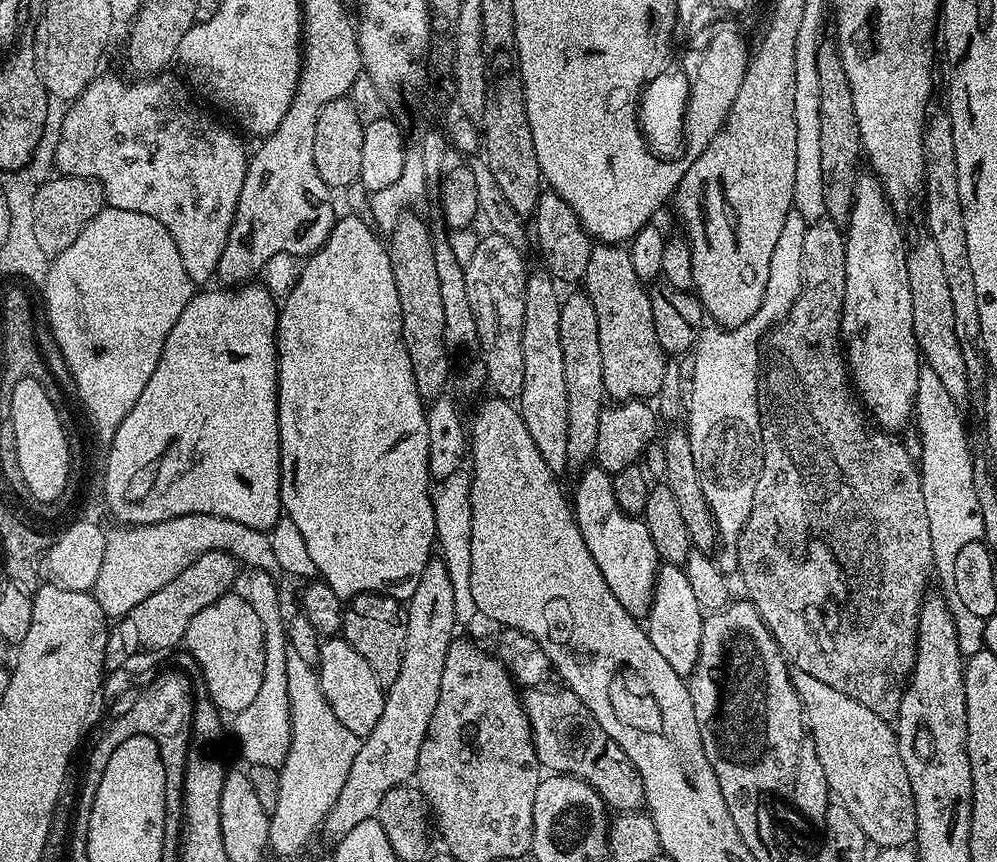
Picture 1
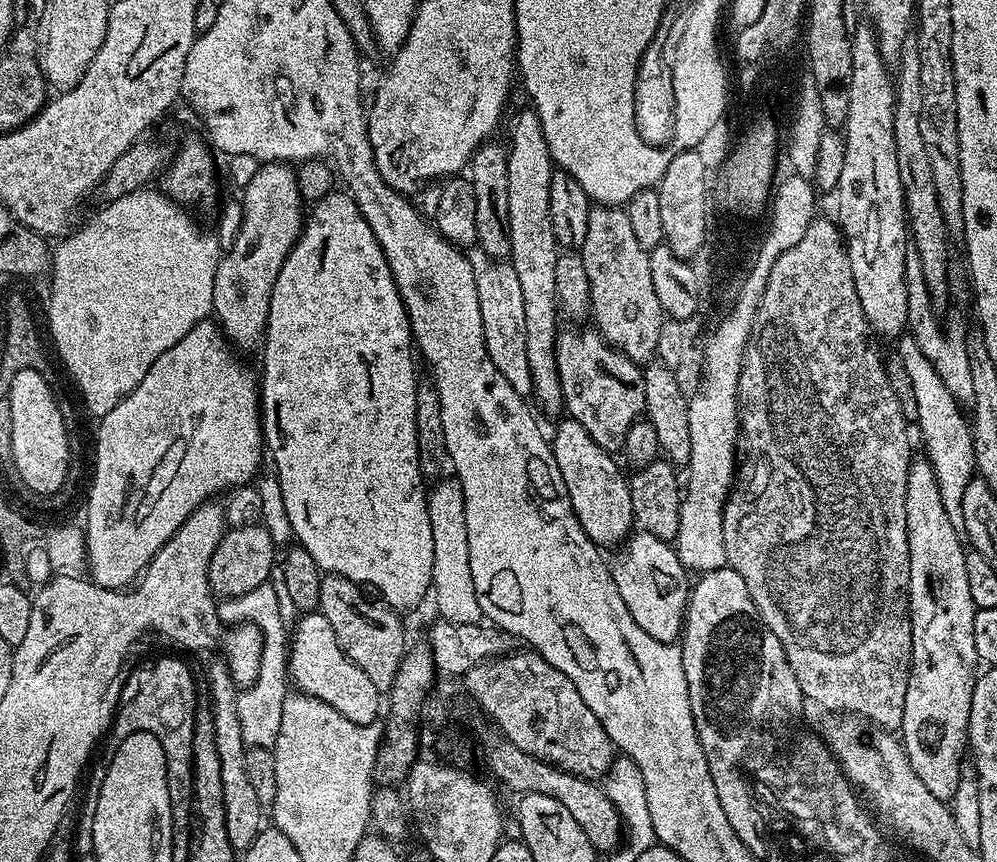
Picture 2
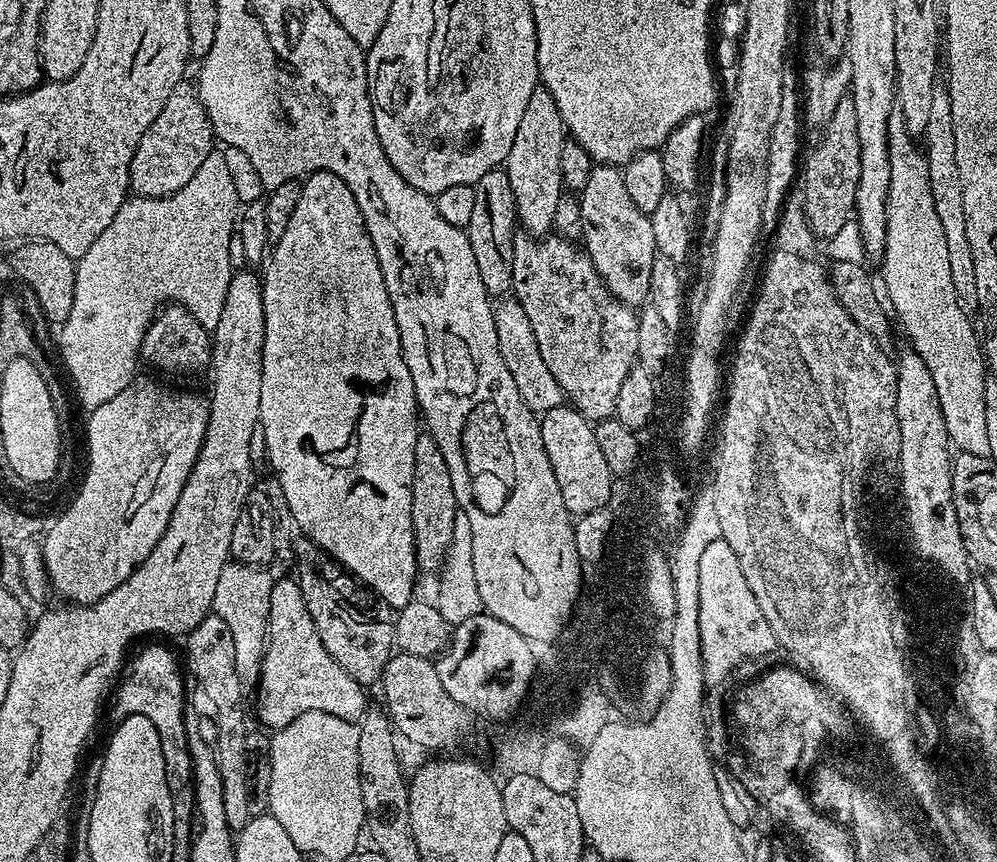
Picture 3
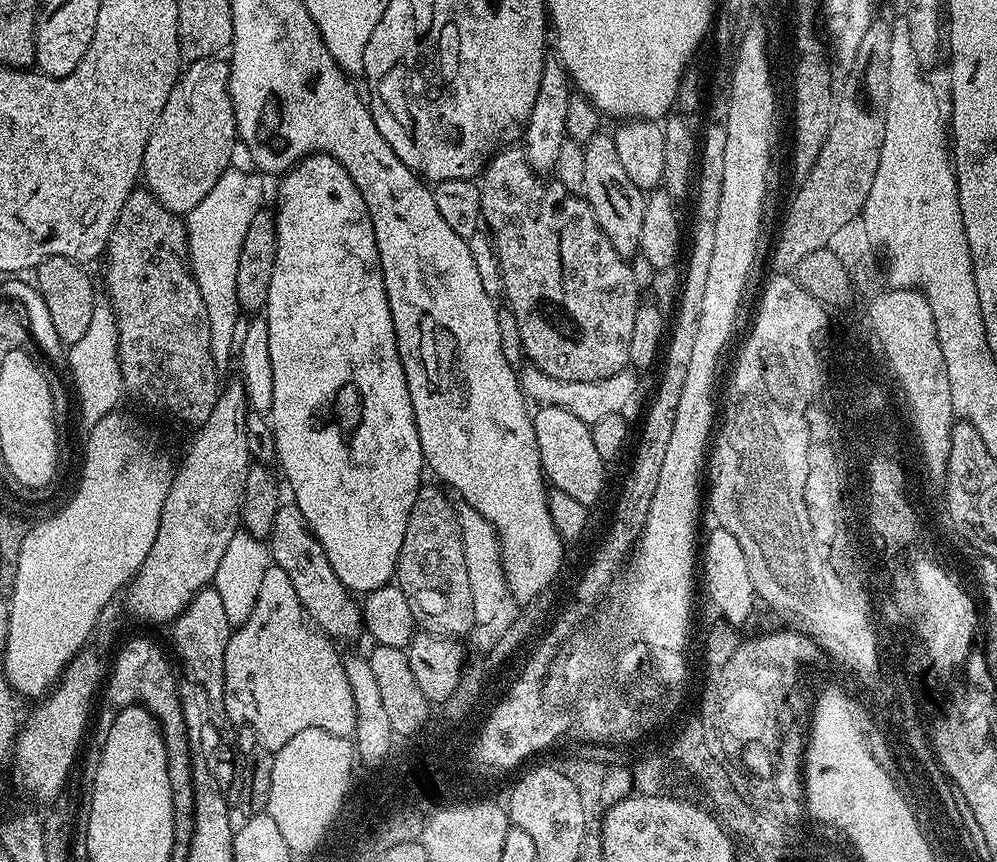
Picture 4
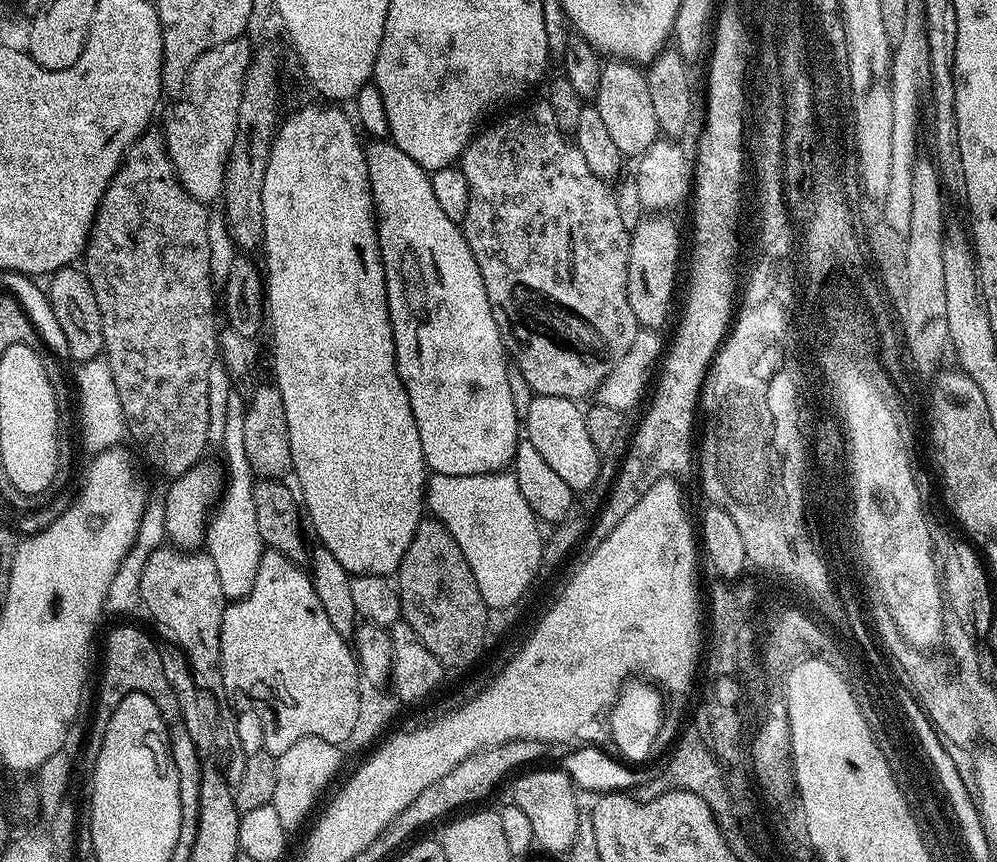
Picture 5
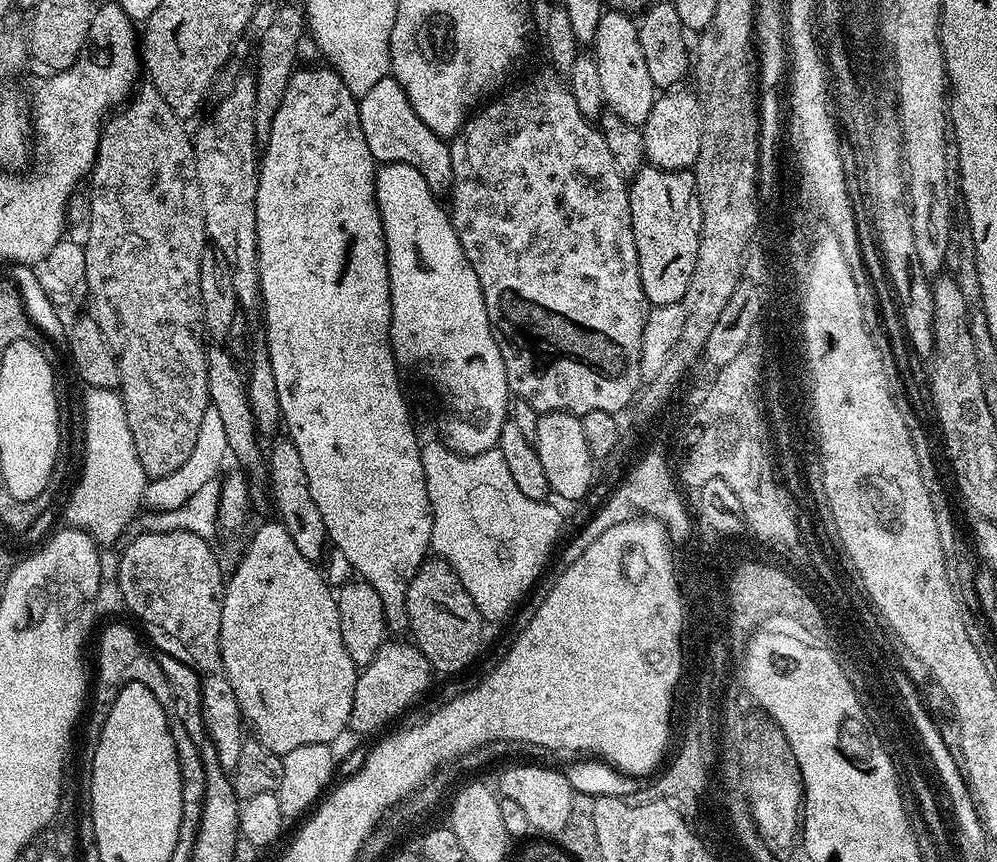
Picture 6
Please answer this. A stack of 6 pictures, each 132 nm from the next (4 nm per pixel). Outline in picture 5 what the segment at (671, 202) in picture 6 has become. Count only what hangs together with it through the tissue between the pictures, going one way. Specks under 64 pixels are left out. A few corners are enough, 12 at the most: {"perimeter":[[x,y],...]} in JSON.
{"perimeter":[[648,214],[628,237],[626,290],[644,330],[672,308],[680,232]]}

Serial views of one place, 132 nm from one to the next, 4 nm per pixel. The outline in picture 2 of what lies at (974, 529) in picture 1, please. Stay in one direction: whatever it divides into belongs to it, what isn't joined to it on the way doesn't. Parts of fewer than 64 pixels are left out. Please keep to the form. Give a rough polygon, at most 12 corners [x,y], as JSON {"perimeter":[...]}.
{"perimeter":[[912,333],[901,356],[950,520],[974,478],[969,421]]}

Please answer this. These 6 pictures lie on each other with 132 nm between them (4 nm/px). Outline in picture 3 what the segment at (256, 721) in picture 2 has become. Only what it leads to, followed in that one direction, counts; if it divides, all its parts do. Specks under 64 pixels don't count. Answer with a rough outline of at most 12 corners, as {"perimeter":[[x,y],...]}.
{"perimeter":[[229,562],[212,612],[234,637],[245,682],[260,679],[274,576]]}

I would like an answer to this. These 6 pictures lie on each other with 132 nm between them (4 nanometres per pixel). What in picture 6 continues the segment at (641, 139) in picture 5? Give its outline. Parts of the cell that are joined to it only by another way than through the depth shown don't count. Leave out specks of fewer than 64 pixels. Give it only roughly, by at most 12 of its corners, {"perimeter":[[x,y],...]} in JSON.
{"perimeter":[[605,11],[594,55],[607,111],[643,126],[658,90],[637,21]]}

